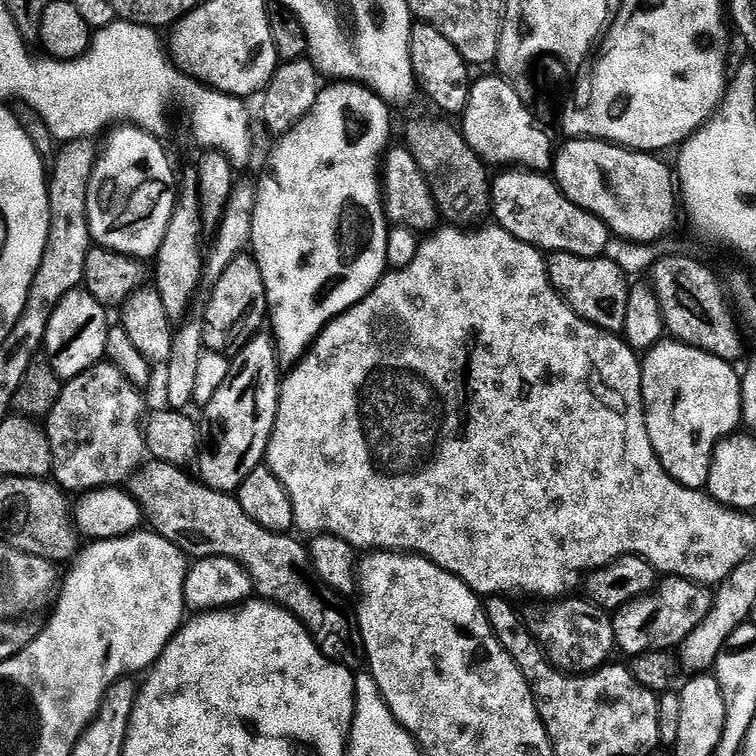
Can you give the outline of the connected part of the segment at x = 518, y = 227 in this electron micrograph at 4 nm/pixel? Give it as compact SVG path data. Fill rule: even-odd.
M512 170L509 176L500 176L496 181L491 181L490 192L492 188L492 212L496 215L495 223L499 227L505 228L514 238L518 238L522 242L534 245L535 248L540 249L545 254L551 254L553 252L565 252L566 254L578 254L579 256L599 256L605 251L604 247L608 244L608 238L610 238L610 231L607 225L603 223L598 217L592 216L591 213L579 208L570 198L563 195L559 186L551 175L541 174L539 172L533 172L531 170Z

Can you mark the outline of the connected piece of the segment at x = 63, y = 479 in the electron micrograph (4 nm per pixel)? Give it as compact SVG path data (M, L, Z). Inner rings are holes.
M111 362L94 364L61 387L58 402L46 417L46 431L52 451L52 476L65 493L95 492L97 488L120 486L125 483L123 480L133 479L131 476L143 466L144 458L146 460L149 455L144 437L144 395L119 365Z

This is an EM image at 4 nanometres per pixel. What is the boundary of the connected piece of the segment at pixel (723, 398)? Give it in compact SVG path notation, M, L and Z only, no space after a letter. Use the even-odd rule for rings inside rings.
M665 338L660 343L649 348L642 356L643 371L646 373L646 403L644 405L644 417L646 418L646 430L650 434L650 442L662 462L662 466L672 475L682 486L687 488L703 489L708 482L710 466L712 465L712 456L716 453L716 448L722 440L728 439L741 427L741 410L740 410L740 383L741 373L735 372L733 365L724 360L721 356L715 356L713 352L704 351L703 347L695 344L681 344L680 341L671 338Z

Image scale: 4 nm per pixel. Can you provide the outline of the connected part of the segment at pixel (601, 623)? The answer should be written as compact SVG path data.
M564 598L553 603L552 608L540 620L540 625L534 628L535 639L542 645L547 658L553 664L564 670L598 670L609 663L611 652L616 648L616 629L613 617L609 609L602 608L598 604L593 604L587 598L572 600L576 598Z

